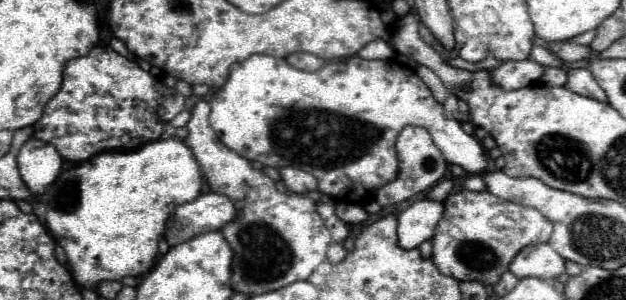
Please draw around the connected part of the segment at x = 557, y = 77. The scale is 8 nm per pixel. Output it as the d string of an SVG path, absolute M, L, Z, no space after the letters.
M548 67L544 77L542 77L542 83L546 83L546 85L564 85L566 79L568 79L568 75L566 75L564 69L552 69L552 67Z

